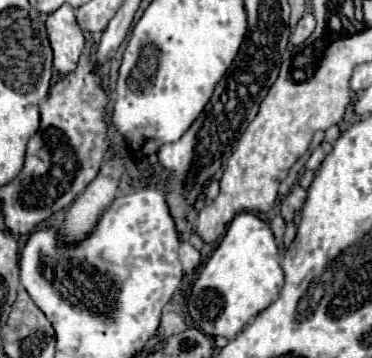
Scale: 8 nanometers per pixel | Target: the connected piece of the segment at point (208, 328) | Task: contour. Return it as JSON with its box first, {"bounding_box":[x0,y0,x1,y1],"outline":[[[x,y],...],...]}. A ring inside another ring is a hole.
{"bounding_box":[188,213,284,339],"outline":[[[238,213],[214,255],[200,271],[192,287],[188,311],[206,335],[232,339],[252,317],[264,311],[278,297],[282,285],[284,271],[278,263],[278,247],[270,225],[252,213]]]}

